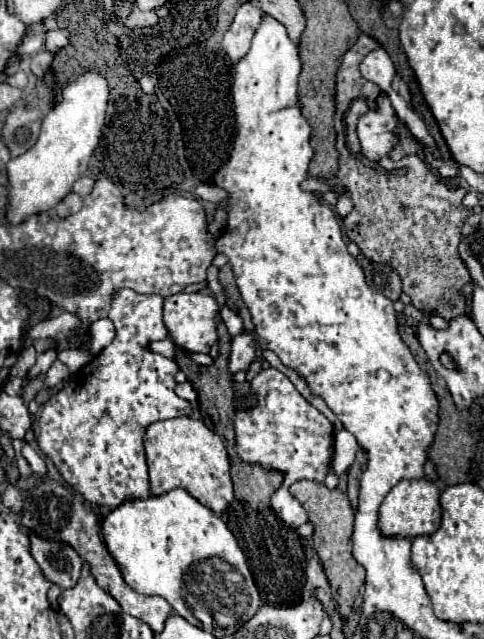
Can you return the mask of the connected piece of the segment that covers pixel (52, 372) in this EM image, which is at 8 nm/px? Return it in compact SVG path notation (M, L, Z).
M55 360L51 364L51 368L48 369L47 374L45 374L45 387L52 388L57 386L59 382L63 382L65 378L69 378L69 368L65 364L61 364L59 360Z

